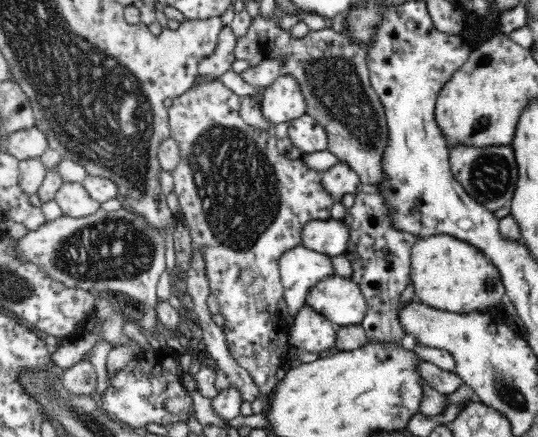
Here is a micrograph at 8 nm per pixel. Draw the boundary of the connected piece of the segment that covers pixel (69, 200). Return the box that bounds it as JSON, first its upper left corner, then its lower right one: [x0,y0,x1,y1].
[54,184,100,219]

